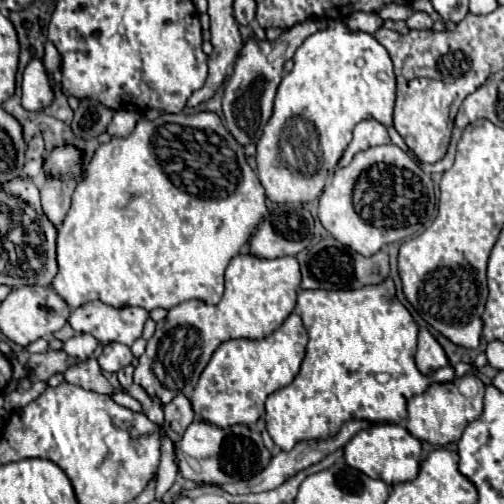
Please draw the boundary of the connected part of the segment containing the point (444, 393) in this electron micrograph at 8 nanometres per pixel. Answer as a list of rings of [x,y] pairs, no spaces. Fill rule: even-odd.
[[[467,374],[467,380],[471,380],[475,386],[473,386],[473,392],[469,390],[469,394],[465,394],[461,390],[461,382],[463,378],[455,378],[451,382],[443,382],[443,384],[431,384],[423,394],[419,396],[413,396],[409,402],[407,402],[407,422],[405,422],[405,428],[419,440],[423,442],[431,442],[435,446],[445,446],[445,444],[451,444],[451,442],[457,442],[459,436],[463,434],[465,426],[469,422],[473,422],[475,418],[481,416],[483,412],[483,392],[485,392],[485,384],[473,376],[473,374]]]

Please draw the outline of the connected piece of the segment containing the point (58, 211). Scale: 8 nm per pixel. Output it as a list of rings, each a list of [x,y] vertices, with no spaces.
[[[47,178],[41,184],[41,204],[51,224],[59,228],[71,208],[71,188],[57,178]]]

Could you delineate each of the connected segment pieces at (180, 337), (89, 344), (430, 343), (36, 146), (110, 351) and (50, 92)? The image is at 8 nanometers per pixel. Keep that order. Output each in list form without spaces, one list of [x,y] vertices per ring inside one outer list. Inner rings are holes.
[[[251,254],[235,256],[227,266],[225,294],[219,304],[211,306],[205,302],[189,300],[169,308],[167,316],[157,322],[157,330],[153,338],[147,342],[145,354],[139,358],[139,366],[135,368],[135,376],[133,376],[135,384],[141,384],[149,392],[149,396],[161,400],[163,406],[169,404],[177,394],[191,396],[201,372],[205,370],[205,366],[209,364],[213,352],[221,342],[233,340],[233,338],[261,340],[283,324],[283,320],[293,312],[295,298],[297,298],[297,282],[301,282],[301,272],[299,272],[299,262],[293,256],[283,256],[273,260],[263,260]]]
[[[77,334],[77,336],[69,338],[67,342],[63,342],[63,350],[69,356],[77,356],[77,358],[85,360],[85,358],[89,358],[95,352],[97,344],[99,342],[91,334]]]
[[[419,328],[419,340],[417,340],[417,354],[415,364],[423,376],[431,376],[437,368],[447,366],[447,354],[441,348],[441,344],[431,336],[427,328]]]
[[[35,136],[29,146],[27,146],[27,156],[29,158],[41,158],[45,154],[45,146],[43,146],[43,138],[41,136]]]
[[[105,346],[97,360],[105,372],[119,372],[121,368],[131,364],[133,354],[129,346]]]
[[[31,60],[23,74],[23,108],[43,110],[55,100],[55,90],[51,86],[51,74],[45,70],[41,60]]]

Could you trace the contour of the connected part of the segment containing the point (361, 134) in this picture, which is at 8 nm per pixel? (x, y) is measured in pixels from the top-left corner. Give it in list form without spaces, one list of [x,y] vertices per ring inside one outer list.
[[[363,120],[355,126],[353,130],[353,140],[351,144],[347,146],[347,150],[343,152],[339,164],[335,170],[339,168],[345,168],[351,158],[361,152],[361,150],[367,150],[367,148],[373,148],[373,146],[381,146],[381,144],[389,144],[389,134],[387,134],[387,128],[383,124],[379,124],[377,120]]]

